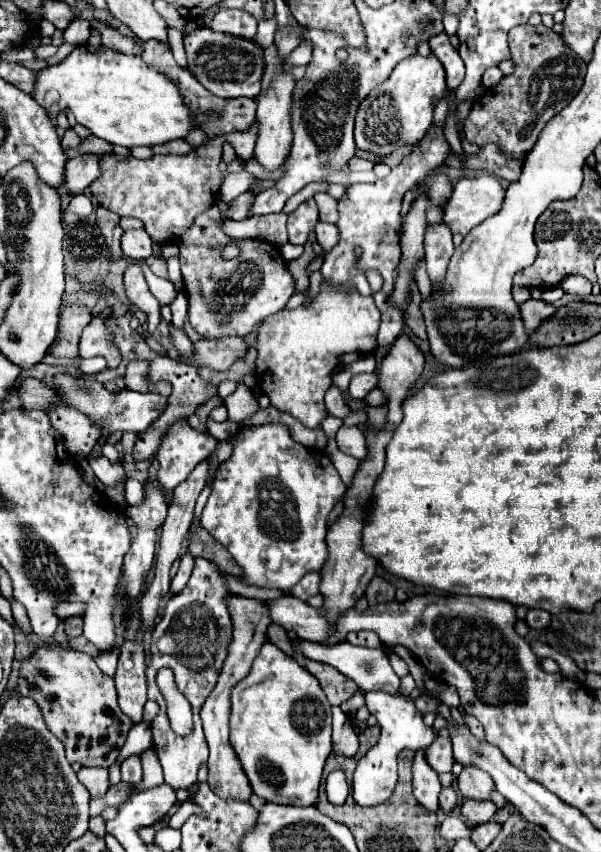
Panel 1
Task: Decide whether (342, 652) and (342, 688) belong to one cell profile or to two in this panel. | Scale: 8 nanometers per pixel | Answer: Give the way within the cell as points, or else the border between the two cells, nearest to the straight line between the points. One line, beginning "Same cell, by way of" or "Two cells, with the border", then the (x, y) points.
Two cells, with the border (304, 660), (309, 658), (328, 663), (337, 671), (352, 679), (357, 684), (358, 690)

